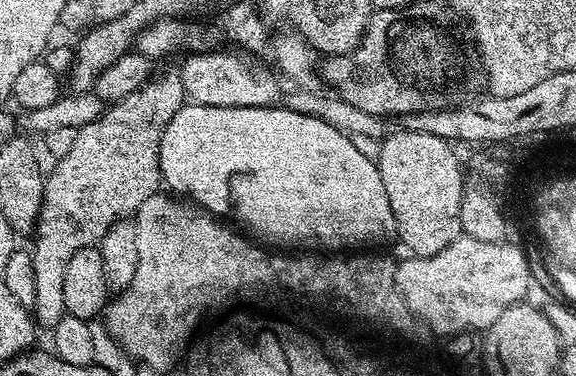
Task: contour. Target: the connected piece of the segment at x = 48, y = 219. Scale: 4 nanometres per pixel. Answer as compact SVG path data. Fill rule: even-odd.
M176 70L169 71L166 75L154 74L139 90L117 102L110 102L97 120L78 127L75 145L71 145L71 150L52 164L53 172L49 171L45 175L43 205L39 209L35 238L32 240L34 248L31 251L35 265L35 301L31 311L40 326L42 323L45 329L51 329L66 315L63 305L63 273L67 273L71 257L79 249L100 244L101 238L115 221L136 216L139 205L143 205L147 197L162 190L163 133L171 117L175 117L175 113L179 113L179 109L186 106L186 103L183 81Z

